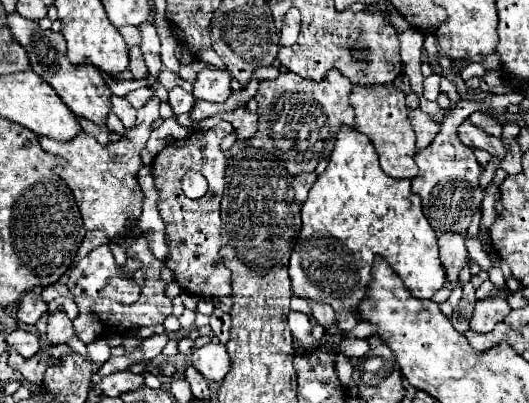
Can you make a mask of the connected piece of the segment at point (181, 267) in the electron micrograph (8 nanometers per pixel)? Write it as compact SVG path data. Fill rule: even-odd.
M220 122L218 126L192 132L186 140L174 140L154 158L152 162L152 176L156 180L158 190L158 212L166 226L168 238L168 254L164 258L164 266L172 272L174 282L192 292L198 298L220 298L230 294L230 270L222 264L220 258L220 198L224 192L224 170L226 170L226 156L220 150L220 140L232 132L228 122ZM188 170L200 172L208 180L208 192L198 198L190 200L184 196L180 188L180 180Z

